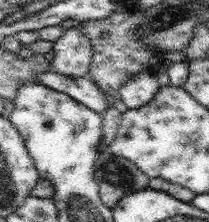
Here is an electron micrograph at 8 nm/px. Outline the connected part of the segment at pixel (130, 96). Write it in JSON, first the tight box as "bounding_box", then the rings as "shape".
{"bounding_box":[118,72,159,109],"shape":[[[145,72],[127,78],[119,90],[118,97],[129,109],[147,105],[159,91],[156,72]]]}

